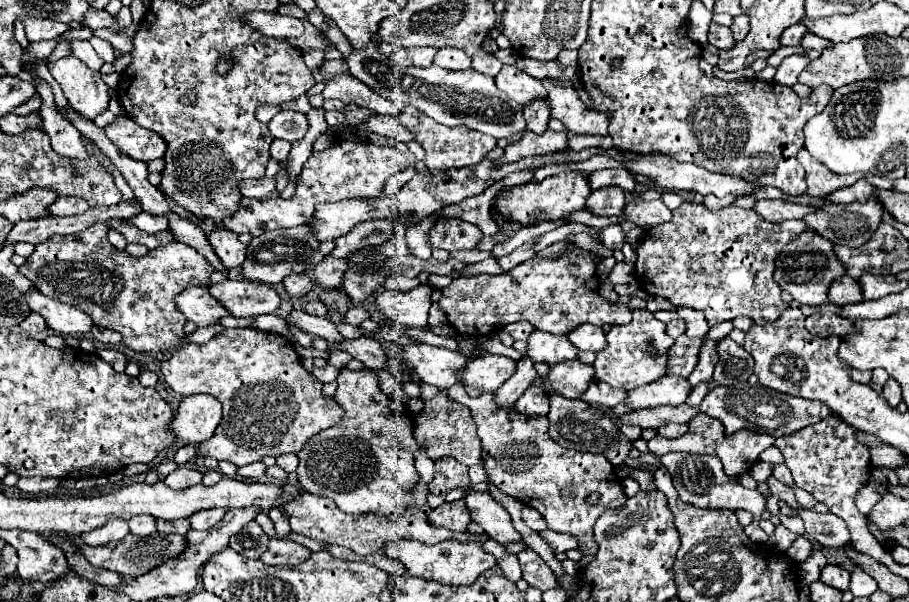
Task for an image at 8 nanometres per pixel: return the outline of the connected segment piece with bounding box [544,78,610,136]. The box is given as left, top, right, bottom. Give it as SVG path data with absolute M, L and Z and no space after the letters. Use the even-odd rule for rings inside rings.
M552 78L544 80L544 88L548 92L552 118L562 120L566 130L576 134L608 134L610 114L594 114L588 110L574 88L560 86Z

